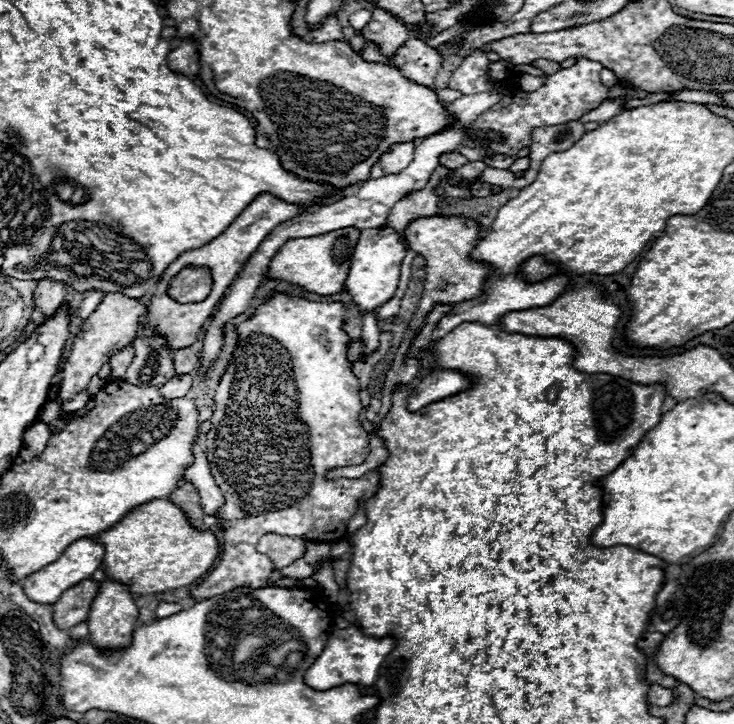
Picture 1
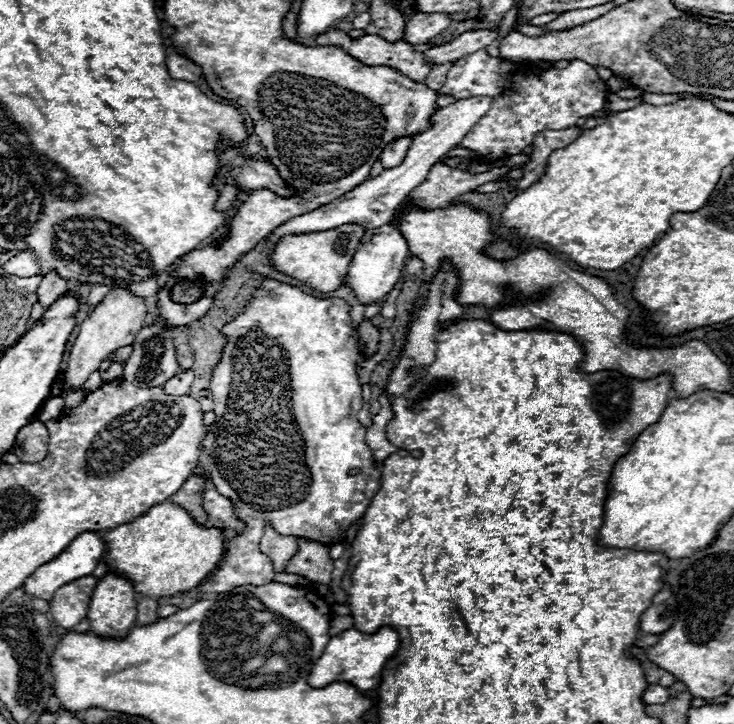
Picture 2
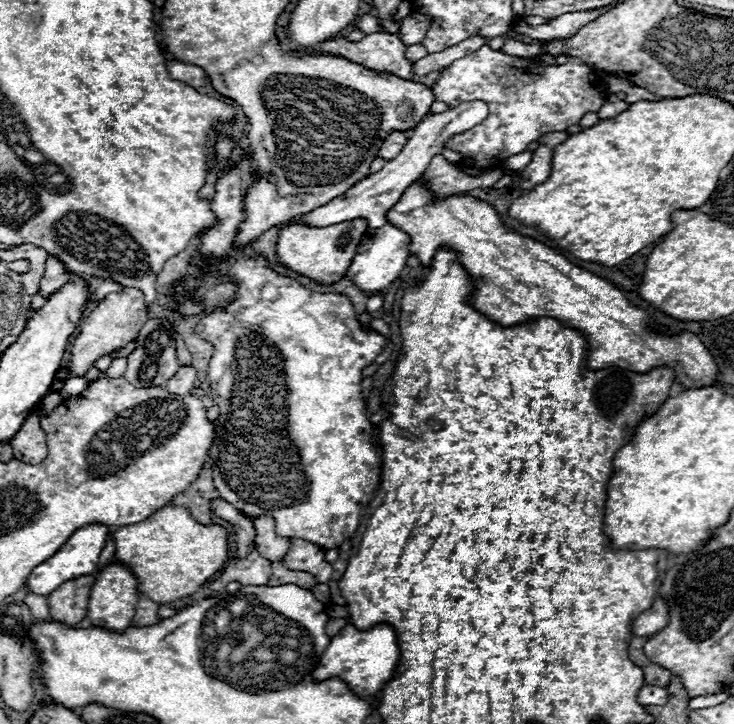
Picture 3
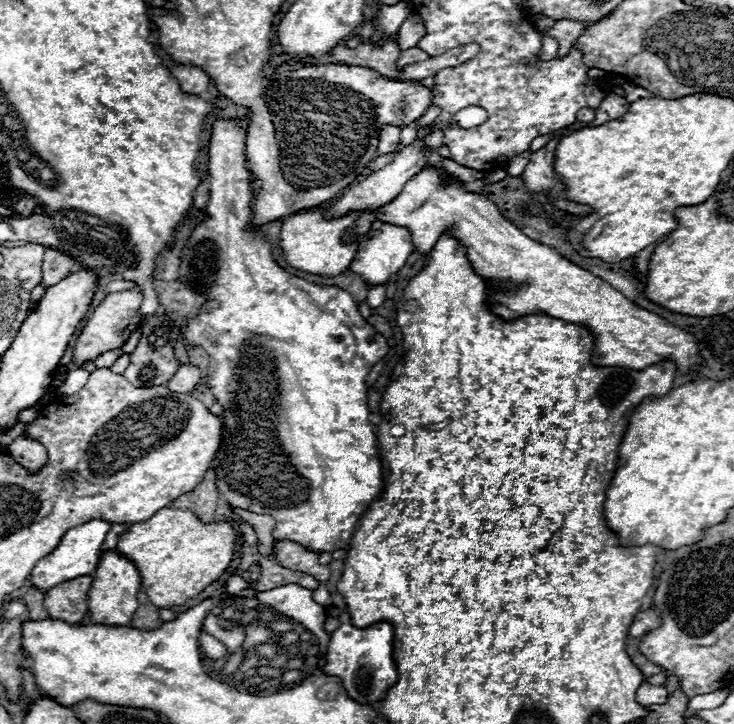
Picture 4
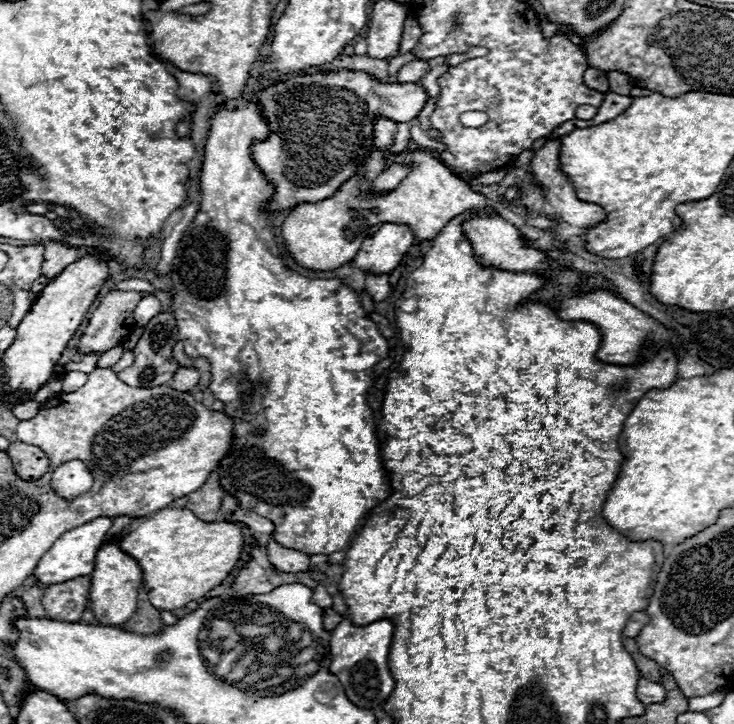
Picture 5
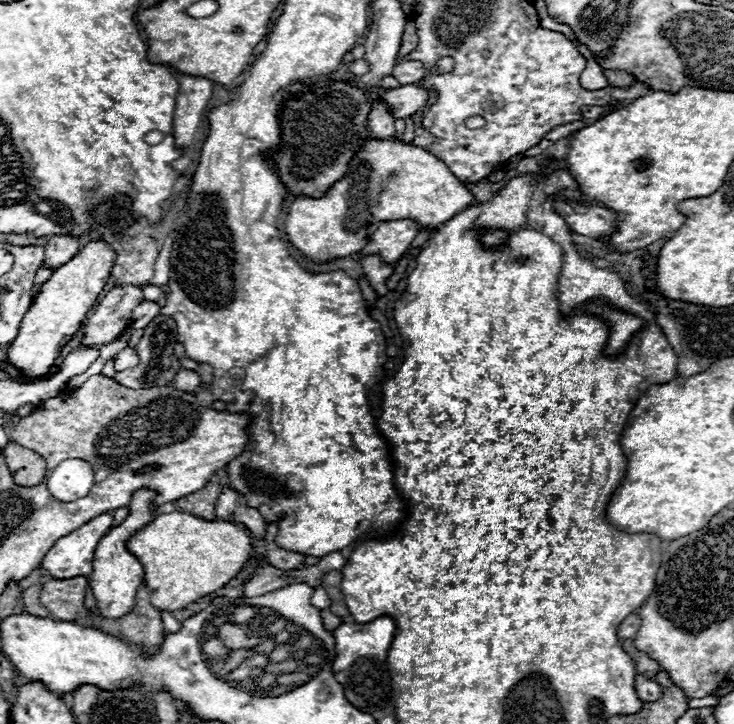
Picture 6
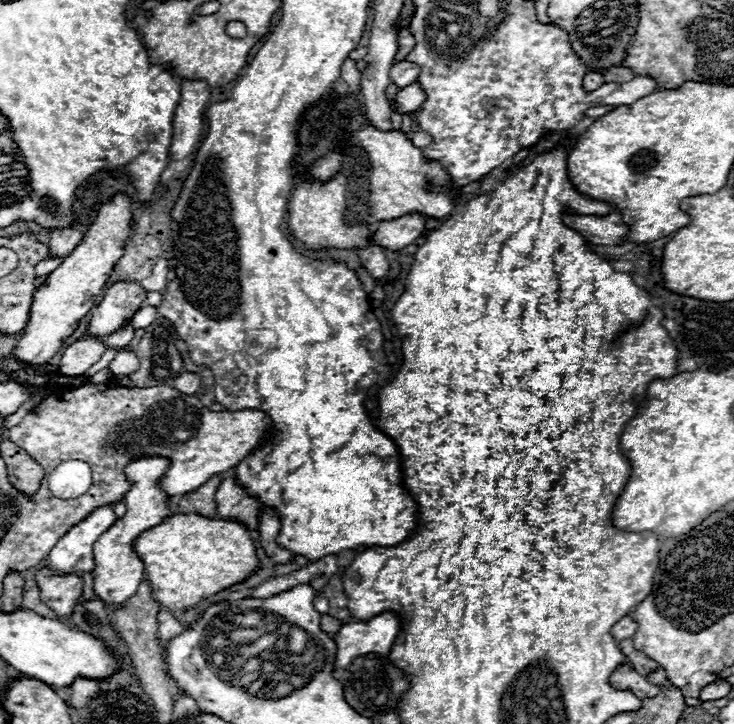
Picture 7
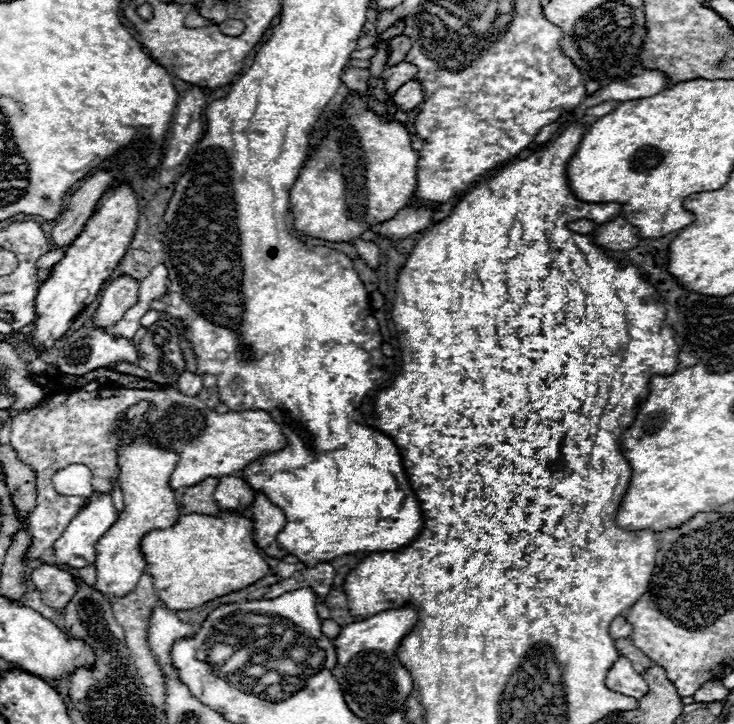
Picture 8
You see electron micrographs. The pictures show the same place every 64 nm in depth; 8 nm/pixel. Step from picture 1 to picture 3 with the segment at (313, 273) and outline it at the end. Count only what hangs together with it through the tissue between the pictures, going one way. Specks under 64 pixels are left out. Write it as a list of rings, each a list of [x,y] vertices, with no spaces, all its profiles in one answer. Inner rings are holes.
[[[354,218],[352,222],[340,222],[336,226],[326,226],[326,228],[300,226],[296,222],[290,222],[280,230],[276,254],[278,254],[278,260],[290,270],[302,276],[308,276],[316,282],[332,284],[346,274],[356,254],[356,248],[360,244],[360,238],[366,230],[368,230],[368,222],[364,222],[364,218]]]

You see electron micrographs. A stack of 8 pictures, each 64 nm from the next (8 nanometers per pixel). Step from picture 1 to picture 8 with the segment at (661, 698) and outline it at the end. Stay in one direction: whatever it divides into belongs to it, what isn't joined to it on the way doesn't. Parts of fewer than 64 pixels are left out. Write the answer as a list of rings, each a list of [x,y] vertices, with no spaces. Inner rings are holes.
[[[622,656],[608,670],[606,686],[612,692],[626,694],[626,696],[632,696],[632,698],[642,698],[648,692],[648,684],[644,682],[644,678],[632,668],[632,662],[628,662]]]

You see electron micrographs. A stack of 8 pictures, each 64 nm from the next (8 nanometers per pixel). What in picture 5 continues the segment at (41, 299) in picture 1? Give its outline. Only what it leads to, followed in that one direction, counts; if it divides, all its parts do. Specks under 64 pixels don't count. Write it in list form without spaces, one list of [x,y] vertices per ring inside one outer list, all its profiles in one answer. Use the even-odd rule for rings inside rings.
[[[56,240],[46,242],[44,248],[46,248],[46,254],[44,254],[44,262],[42,262],[42,274],[50,276],[50,280],[54,280],[68,264],[72,264],[84,256],[84,250],[64,246],[62,242],[56,242]]]

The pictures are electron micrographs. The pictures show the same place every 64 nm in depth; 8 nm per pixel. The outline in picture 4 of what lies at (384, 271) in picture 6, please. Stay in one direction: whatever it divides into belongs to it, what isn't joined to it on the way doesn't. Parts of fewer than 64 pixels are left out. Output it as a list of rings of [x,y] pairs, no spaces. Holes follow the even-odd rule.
[[[384,284],[384,286],[370,286],[366,300],[368,300],[368,304],[370,304],[372,308],[380,306],[380,304],[386,300],[386,284]]]

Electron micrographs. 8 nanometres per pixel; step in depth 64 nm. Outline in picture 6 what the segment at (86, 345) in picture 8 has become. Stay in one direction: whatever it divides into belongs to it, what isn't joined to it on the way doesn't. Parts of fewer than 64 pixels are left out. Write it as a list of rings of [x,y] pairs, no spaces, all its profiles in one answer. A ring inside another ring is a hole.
[[[80,344],[76,350],[72,350],[66,360],[60,364],[60,370],[58,374],[62,374],[64,378],[72,378],[80,372],[86,372],[88,366],[100,356],[100,348],[96,346],[84,346]]]

